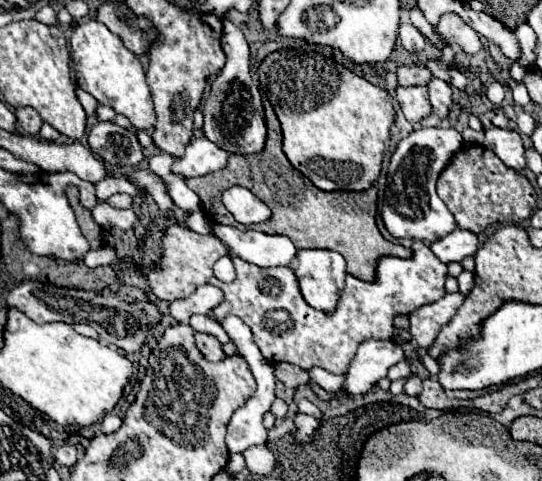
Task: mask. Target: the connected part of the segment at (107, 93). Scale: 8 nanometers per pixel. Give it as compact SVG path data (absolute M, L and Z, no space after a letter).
M97 20L79 22L71 34L71 58L75 64L75 80L85 92L89 92L99 104L111 106L117 114L131 120L137 130L149 130L155 126L155 110L151 92L145 80L145 70L137 56L127 50L117 34Z

